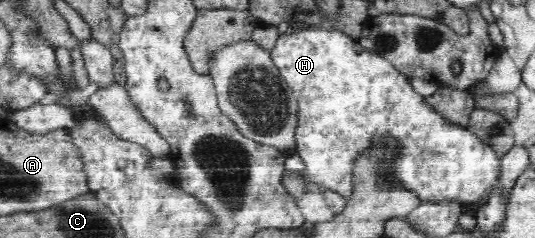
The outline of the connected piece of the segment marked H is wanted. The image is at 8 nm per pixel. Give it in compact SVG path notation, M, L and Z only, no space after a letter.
M317 26L310 29L294 30L290 35L282 34L270 52L274 65L277 66L281 73L281 78L290 86L290 89L293 90L293 94L298 100L298 113L295 114L298 116L298 129L296 129L295 133L295 148L293 151L300 156L300 159L306 165L304 173L306 173L310 182L318 184L323 189L334 191L348 200L348 197L352 193L352 169L355 167L356 157L370 147L369 141L373 138L374 134L383 134L384 132L387 134L389 132L393 137L398 138L403 143L403 153L400 158L393 160L392 164L385 164L383 167L387 169L387 173L393 179L397 179L403 185L407 185L407 189L410 189L410 191L415 191L421 201L444 201L444 199L451 199L451 201L461 203L461 206L473 205L474 203L478 203L486 195L486 191L493 190L497 185L501 175L501 164L495 151L488 145L485 145L467 127L451 124L443 115L440 115L440 113L432 108L431 105L424 103L422 95L416 93L414 87L412 87L412 83L410 82L412 81L411 77L400 73L394 65L386 61L385 57L362 49L358 41L348 37L345 33L338 30L318 29Z

